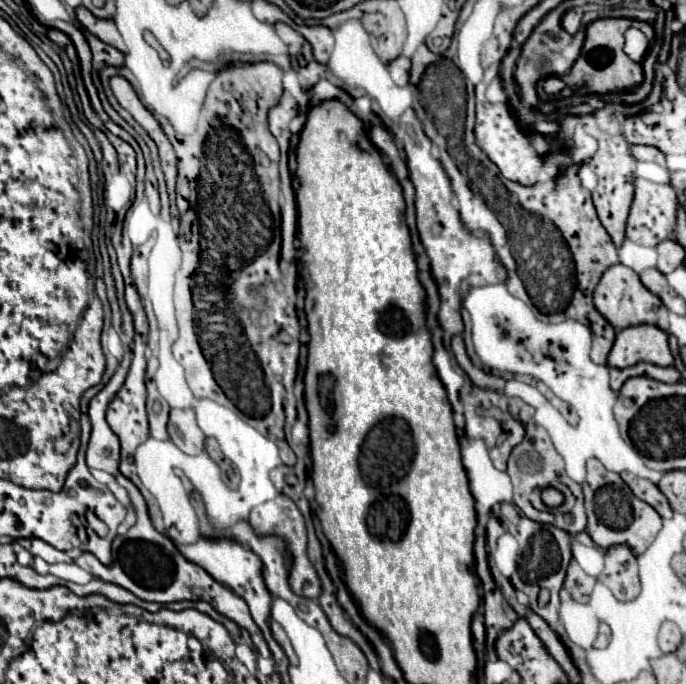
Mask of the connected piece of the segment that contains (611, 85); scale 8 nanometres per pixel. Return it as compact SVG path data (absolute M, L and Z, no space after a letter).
M596 19L586 29L586 41L584 41L580 59L574 63L572 71L562 77L562 81L568 87L586 85L586 87L590 87L590 93L598 93L598 95L634 91L644 81L644 73L642 73L642 63L632 61L624 53L624 31L630 25L642 29L650 39L654 39L654 29L646 21L638 21L638 19Z

